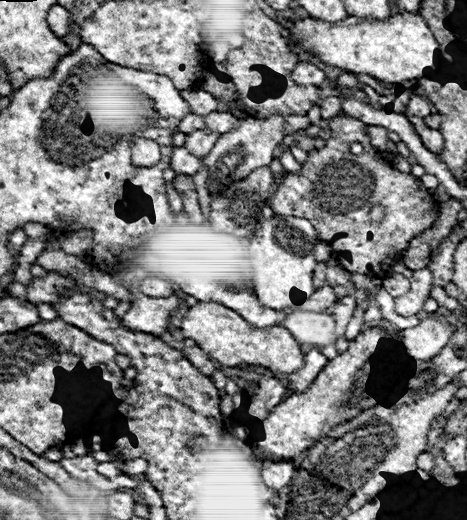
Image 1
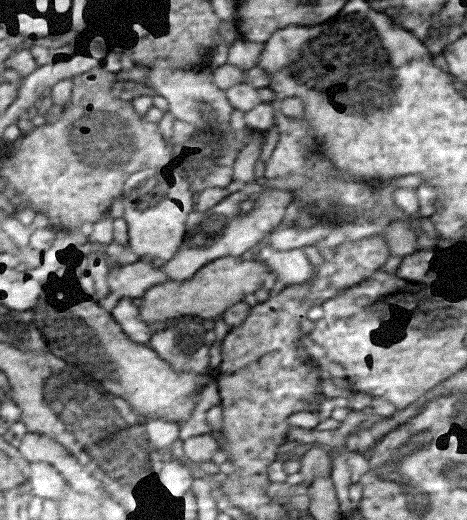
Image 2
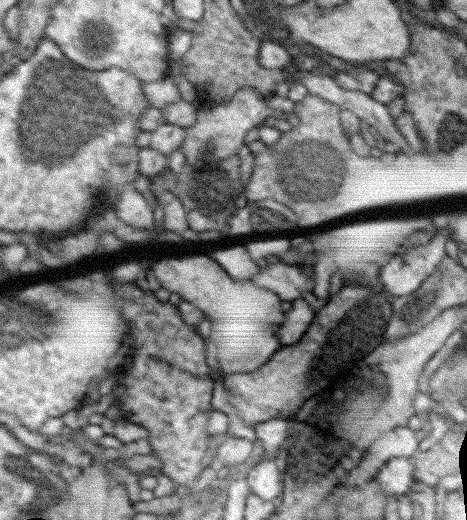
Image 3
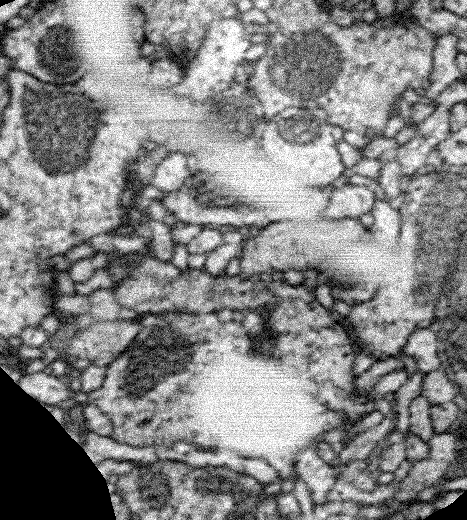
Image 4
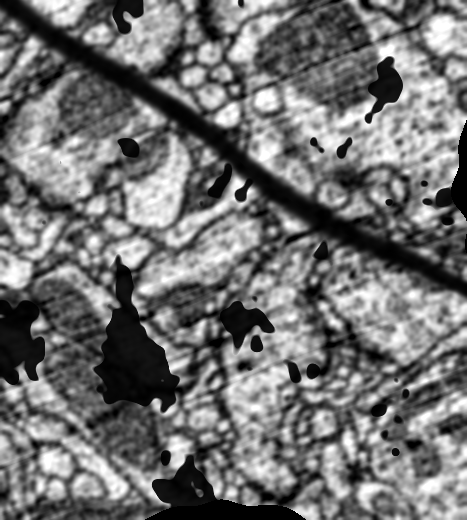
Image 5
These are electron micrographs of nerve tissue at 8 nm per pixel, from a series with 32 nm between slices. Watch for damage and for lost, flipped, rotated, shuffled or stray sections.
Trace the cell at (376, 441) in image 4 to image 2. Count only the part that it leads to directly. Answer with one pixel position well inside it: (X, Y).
(274, 489)

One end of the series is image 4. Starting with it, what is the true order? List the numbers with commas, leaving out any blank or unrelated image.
4, 3, 2, 5, 1

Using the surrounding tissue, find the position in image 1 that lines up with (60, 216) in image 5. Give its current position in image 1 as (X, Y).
(373, 284)

